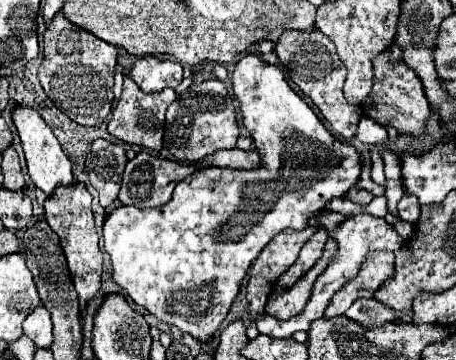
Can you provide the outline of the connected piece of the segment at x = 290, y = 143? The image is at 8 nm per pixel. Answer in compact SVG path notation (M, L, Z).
M250 53L250 55L242 57L242 59L236 63L234 73L232 73L232 89L234 89L234 95L236 95L236 99L238 99L238 103L240 103L242 123L244 123L244 127L251 135L254 143L256 143L256 149L258 149L258 153L260 153L260 157L262 157L262 165L264 165L264 167L262 167L262 169L256 169L256 171L226 169L226 173L224 173L222 167L204 167L204 169L198 169L198 171L194 171L190 177L186 177L184 181L180 181L180 183L176 185L172 199L170 199L166 205L162 205L160 211L158 211L158 209L136 209L136 207L132 207L132 205L130 205L130 207L128 207L128 205L122 205L122 207L114 209L114 211L108 215L108 219L104 221L104 231L102 231L104 249L108 251L108 255L110 255L110 259L112 259L112 279L130 295L130 299L132 299L136 305L140 305L140 307L144 307L146 311L150 311L158 321L170 323L170 325L178 327L180 331L186 331L186 333L190 333L190 335L194 335L196 339L202 339L202 341L208 341L208 337L212 337L214 331L218 329L218 325L224 321L224 317L226 317L226 313L228 313L228 309L230 309L234 297L236 297L238 291L240 291L240 283L242 283L242 279L244 279L244 275L246 275L250 263L252 263L252 261L258 257L258 253L268 245L268 241L270 241L274 235L278 235L280 231L288 229L288 227L292 227L292 229L304 229L306 223L308 223L308 219L310 219L316 211L324 209L324 205L326 205L332 197L342 197L342 195L346 195L346 191L350 191L350 189L356 185L358 177L360 177L360 157L358 157L354 145L350 145L350 143L338 143L338 141L330 135L330 131L328 131L328 129L324 127L324 123L316 117L316 113L314 113L314 111L292 91L292 87L286 83L284 73L282 73L282 69L280 69L278 65L264 63L264 61L260 59L260 53L254 53L254 55Z

